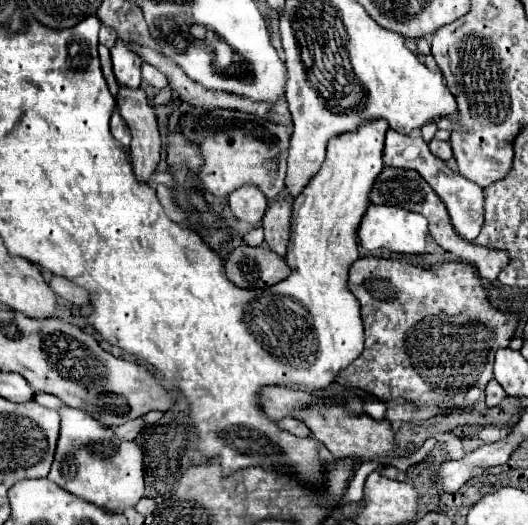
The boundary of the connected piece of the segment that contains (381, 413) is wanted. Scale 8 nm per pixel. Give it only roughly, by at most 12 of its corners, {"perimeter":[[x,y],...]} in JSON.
{"perimeter":[[368,400],[366,414],[374,420],[386,420],[386,404]]}

